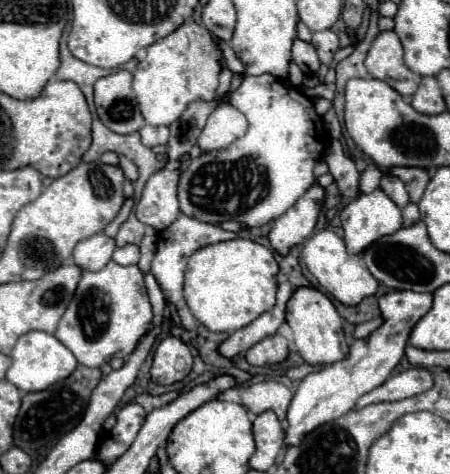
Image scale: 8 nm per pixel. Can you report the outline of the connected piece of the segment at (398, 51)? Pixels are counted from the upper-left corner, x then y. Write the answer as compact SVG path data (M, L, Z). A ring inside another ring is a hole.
M380 31L374 39L368 55L366 55L366 69L374 79L388 83L400 95L410 97L416 93L420 83L420 75L412 73L402 61L402 43L394 31Z

